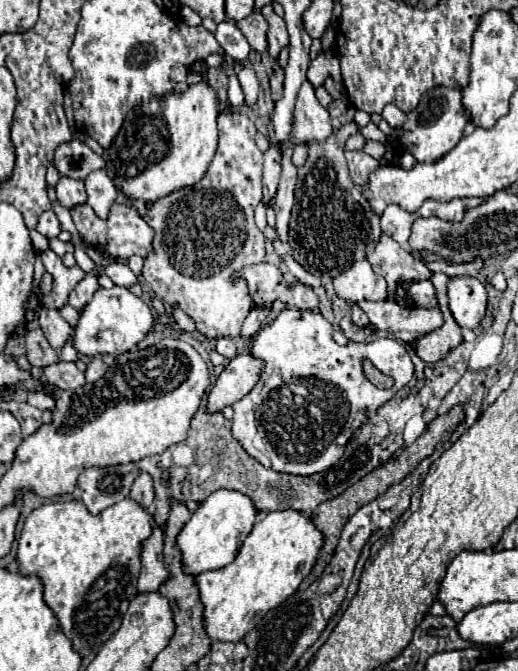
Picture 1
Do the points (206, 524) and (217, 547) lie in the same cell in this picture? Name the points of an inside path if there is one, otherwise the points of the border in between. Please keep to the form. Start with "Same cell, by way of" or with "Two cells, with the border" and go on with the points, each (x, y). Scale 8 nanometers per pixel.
Same cell, by way of (209, 536)

